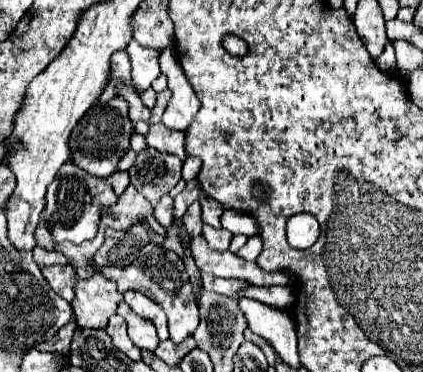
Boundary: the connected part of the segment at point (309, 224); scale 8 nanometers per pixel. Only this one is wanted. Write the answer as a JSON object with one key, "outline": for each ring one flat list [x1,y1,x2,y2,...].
{"outline":[[298,213,288,219,288,245,294,249,308,249,316,243,320,235,320,227,314,215]]}

